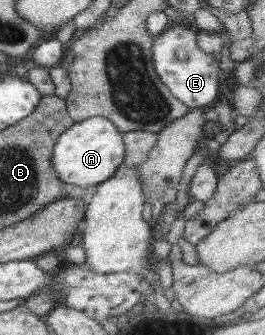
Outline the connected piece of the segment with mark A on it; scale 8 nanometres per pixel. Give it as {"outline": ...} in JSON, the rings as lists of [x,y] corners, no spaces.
{"outline":[[[93,116],[73,123],[59,137],[52,150],[52,167],[65,183],[83,189],[112,178],[124,162],[126,147],[122,133],[103,116]]]}

